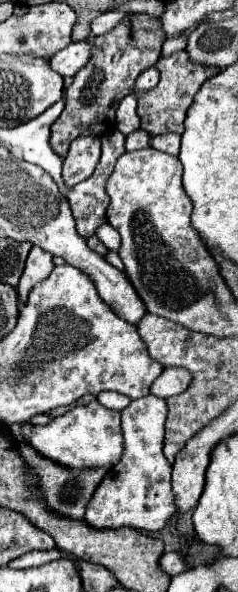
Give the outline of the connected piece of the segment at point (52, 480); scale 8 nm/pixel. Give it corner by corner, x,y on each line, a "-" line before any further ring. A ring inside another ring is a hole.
28,442
18,446
20,456
26,460
28,466
34,468
36,476
38,476
38,484
40,490
48,502
48,506
64,516
72,516
72,518
82,518
86,512
88,502
92,500
92,494
96,492
98,484
102,482
102,478
108,474
106,468
62,468
62,464
44,458
34,446
30,446

